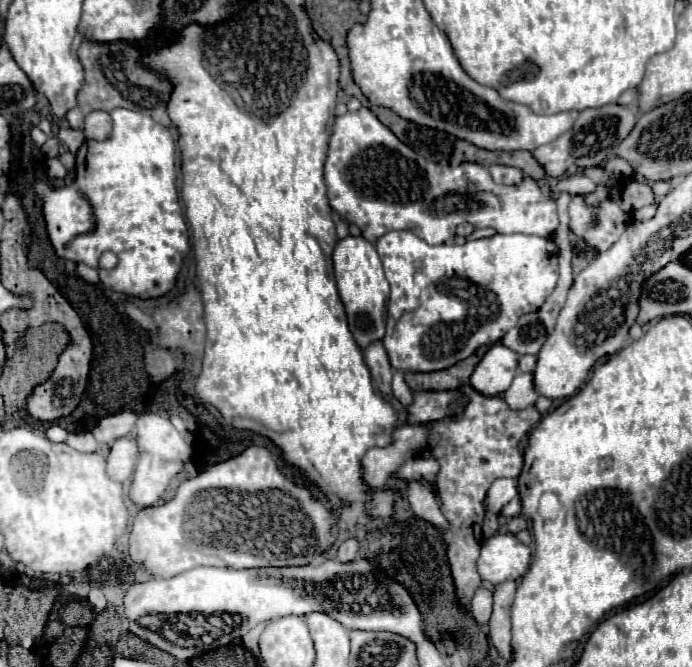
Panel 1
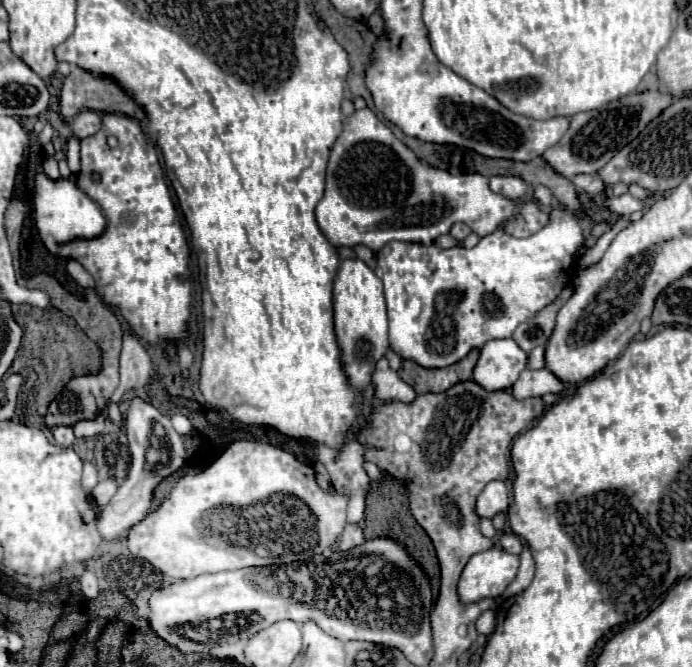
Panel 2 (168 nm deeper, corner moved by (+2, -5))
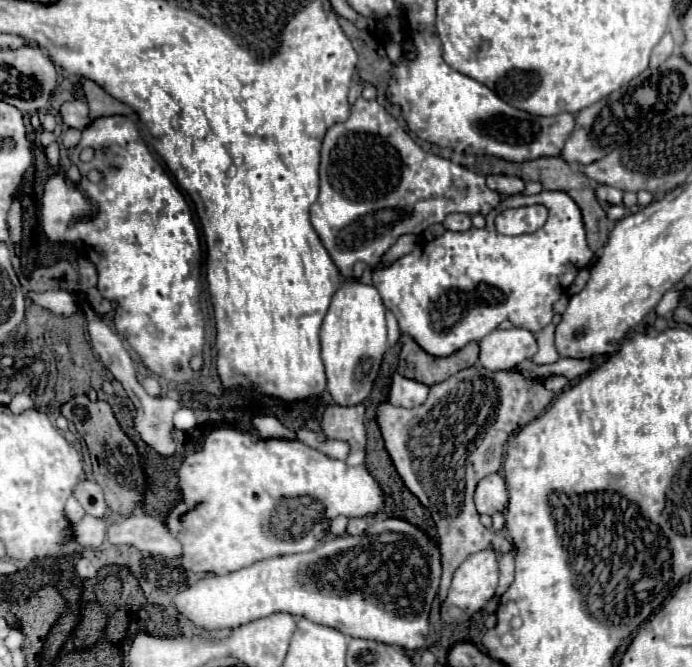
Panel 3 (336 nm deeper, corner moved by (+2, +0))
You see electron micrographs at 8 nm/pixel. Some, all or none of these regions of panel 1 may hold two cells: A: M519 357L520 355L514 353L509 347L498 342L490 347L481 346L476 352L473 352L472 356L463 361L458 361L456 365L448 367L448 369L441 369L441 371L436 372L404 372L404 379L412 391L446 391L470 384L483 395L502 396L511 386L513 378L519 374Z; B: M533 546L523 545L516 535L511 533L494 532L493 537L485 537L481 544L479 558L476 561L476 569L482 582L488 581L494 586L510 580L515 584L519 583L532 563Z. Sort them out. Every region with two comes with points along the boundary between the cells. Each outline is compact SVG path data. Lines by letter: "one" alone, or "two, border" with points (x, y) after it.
A: two, border (489, 347), (472, 370), (469, 378), (470, 383)
B: one

